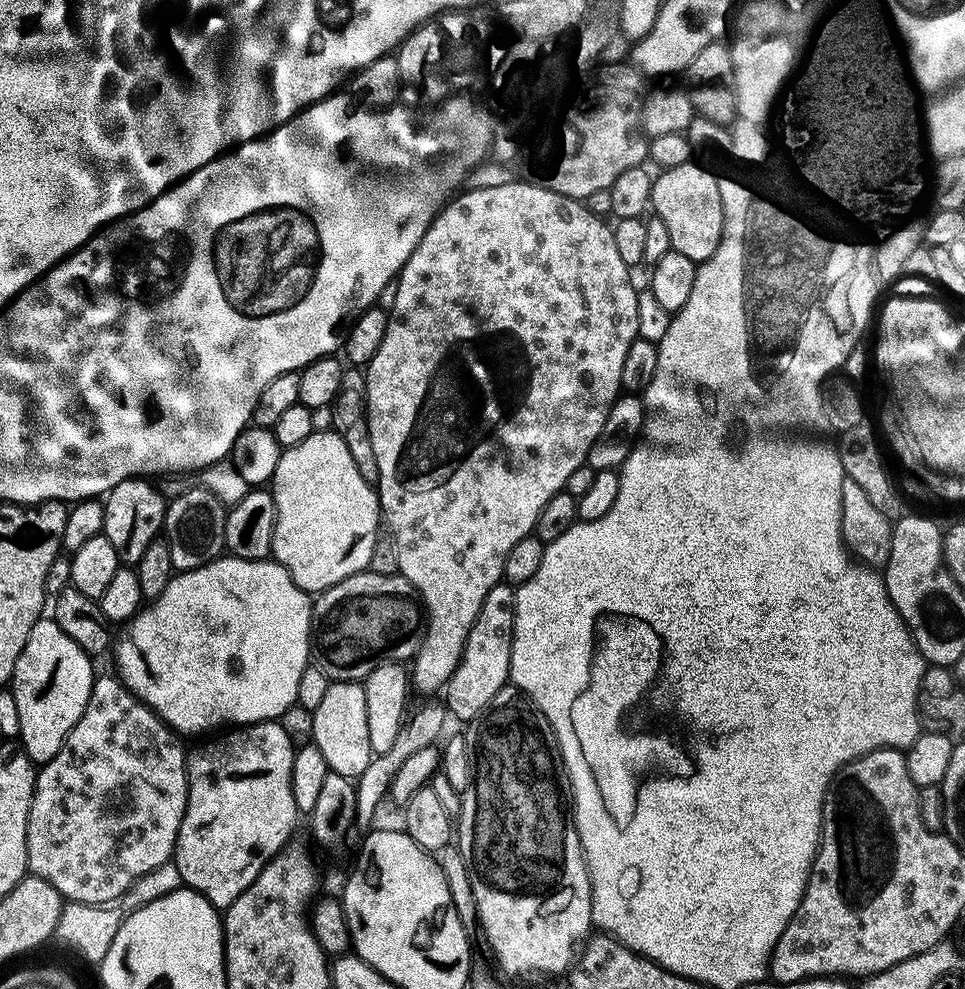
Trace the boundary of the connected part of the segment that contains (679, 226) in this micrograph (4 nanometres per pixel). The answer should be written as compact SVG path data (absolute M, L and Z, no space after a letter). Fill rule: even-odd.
M700 162L677 166L675 170L663 170L653 179L651 211L661 220L670 234L672 251L690 258L697 266L706 263L718 246L722 246L722 234L726 226L726 214L722 210L720 176L711 167Z

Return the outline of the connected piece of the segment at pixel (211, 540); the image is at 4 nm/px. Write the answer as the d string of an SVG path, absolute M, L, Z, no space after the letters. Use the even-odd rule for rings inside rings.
M195 488L182 493L167 505L163 535L170 546L177 573L198 570L221 559L226 552L226 518L228 509L208 490Z

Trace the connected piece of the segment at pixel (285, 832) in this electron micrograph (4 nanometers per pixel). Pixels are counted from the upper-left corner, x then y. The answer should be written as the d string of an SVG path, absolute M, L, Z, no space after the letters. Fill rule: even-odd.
M278 722L244 726L224 735L228 734L229 736L224 736L221 740L212 740L209 744L204 744L201 748L191 749L188 752L188 805L186 806L186 818L182 818L182 830L178 834L174 857L174 862L182 874L185 885L198 895L205 896L218 910L227 910L230 906L234 906L234 902L238 902L238 898L242 898L242 894L246 894L246 890L250 890L254 886L258 874L262 874L264 867L279 852L283 852L285 848L289 847L291 840L288 839L291 838L292 831L296 828L296 819L298 819L294 790L292 789L294 758L298 748L297 745L290 742L290 734L286 734L286 730L282 730L282 726Z

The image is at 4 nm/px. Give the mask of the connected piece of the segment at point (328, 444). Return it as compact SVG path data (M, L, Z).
M339 431L315 432L302 442L302 446L287 449L278 462L270 491L278 506L272 554L275 563L281 564L291 574L301 590L319 594L338 586L338 582L346 578L371 569L374 546L382 535L380 498L377 489L362 478L356 460L350 458L350 450L346 442L342 442Z

